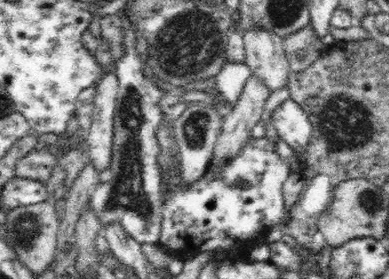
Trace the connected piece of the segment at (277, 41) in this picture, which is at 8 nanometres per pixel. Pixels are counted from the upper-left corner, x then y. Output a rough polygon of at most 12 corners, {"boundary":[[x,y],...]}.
{"boundary":[[252,26],[243,61],[272,92],[288,85],[283,38]]}

